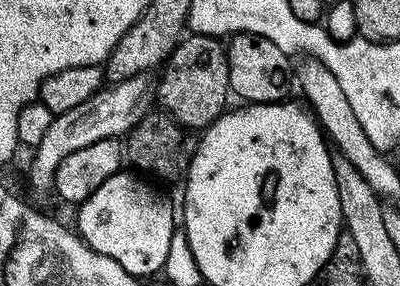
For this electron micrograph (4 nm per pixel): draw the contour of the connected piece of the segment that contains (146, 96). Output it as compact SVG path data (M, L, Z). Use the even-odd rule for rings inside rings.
M150 74L132 76L123 82L113 83L109 88L98 90L88 100L84 100L84 104L68 108L68 112L55 114L44 140L40 140L31 153L34 155L30 158L30 186L36 193L54 190L54 174L69 154L80 152L80 148L88 148L88 144L96 144L96 140L125 139L140 124L142 117L151 113L155 105L156 82Z

